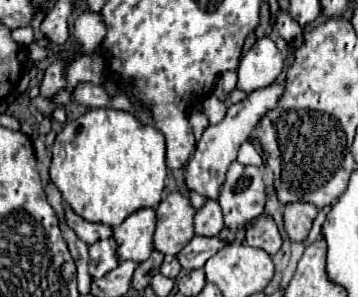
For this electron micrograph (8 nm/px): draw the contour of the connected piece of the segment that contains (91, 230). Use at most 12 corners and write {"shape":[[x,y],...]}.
{"shape":[[65,205],[67,225],[87,245],[113,237],[103,223],[89,223]]}

